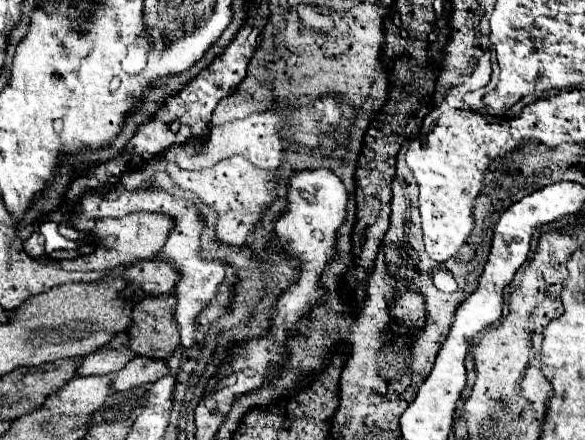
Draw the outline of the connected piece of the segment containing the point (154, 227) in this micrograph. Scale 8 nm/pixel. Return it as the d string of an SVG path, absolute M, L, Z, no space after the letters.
M137 212L127 214L123 218L101 218L97 220L97 246L93 254L77 256L71 262L63 260L57 262L65 270L113 270L117 266L131 266L139 260L151 260L159 250L165 246L171 230L175 228L175 220L169 214L155 214L155 212Z

